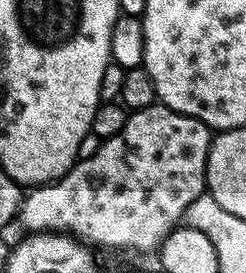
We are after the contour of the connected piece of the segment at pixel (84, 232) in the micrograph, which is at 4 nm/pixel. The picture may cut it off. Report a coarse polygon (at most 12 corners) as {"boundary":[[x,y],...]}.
{"boundary":[[133,110],[29,189],[28,232],[155,251],[205,193],[213,131]]}

